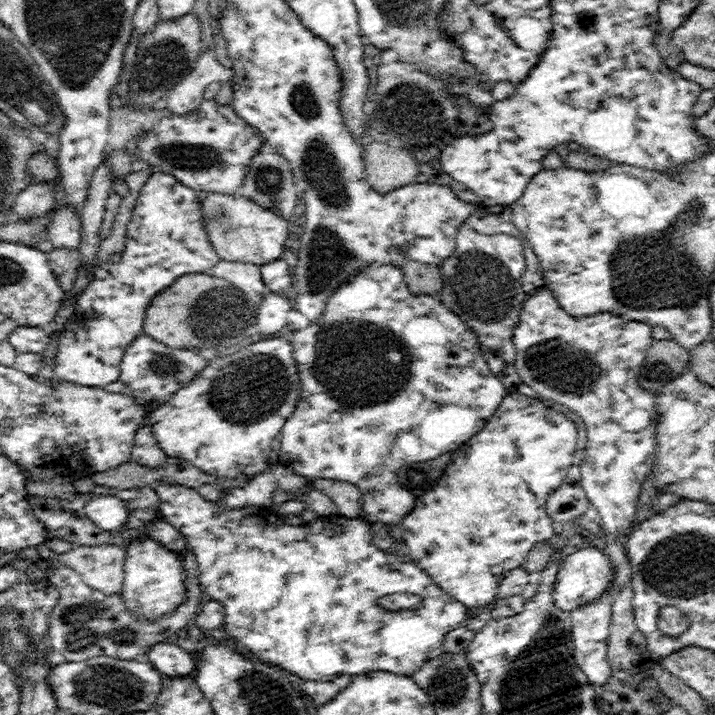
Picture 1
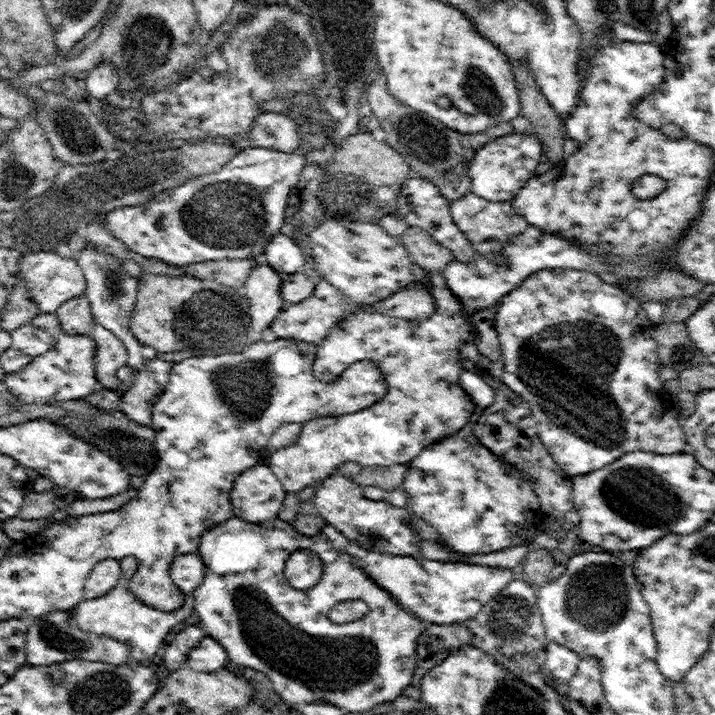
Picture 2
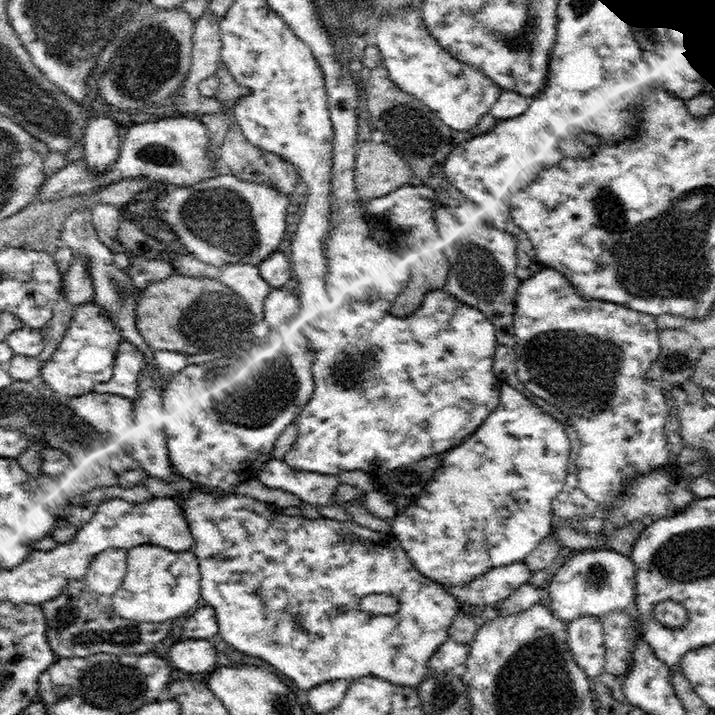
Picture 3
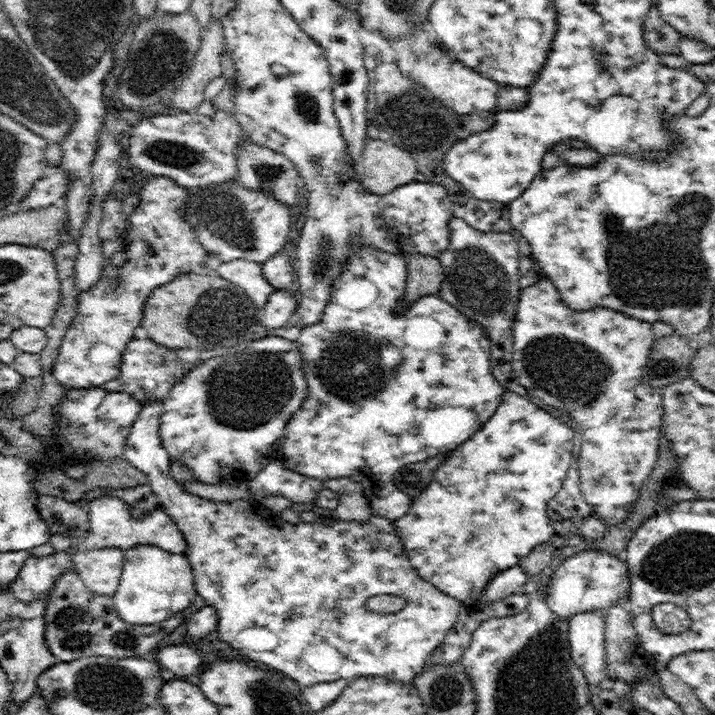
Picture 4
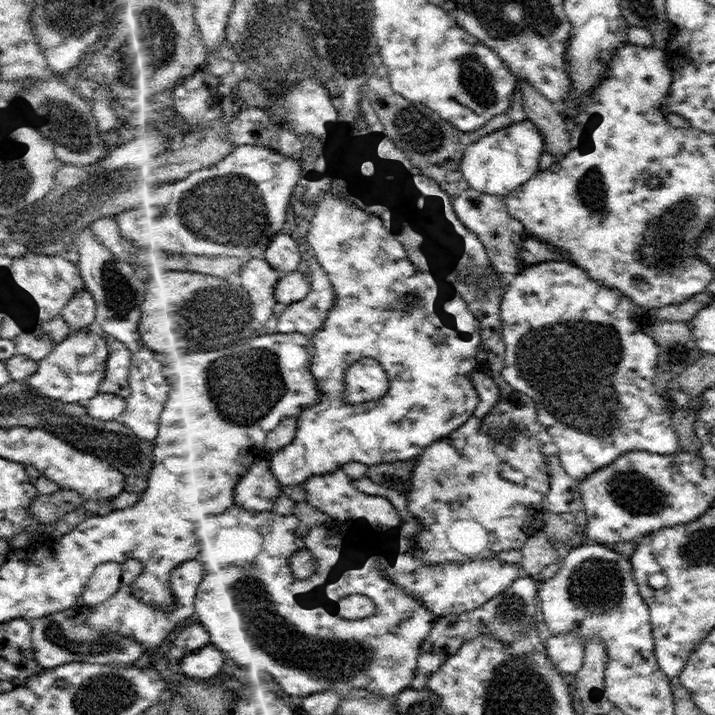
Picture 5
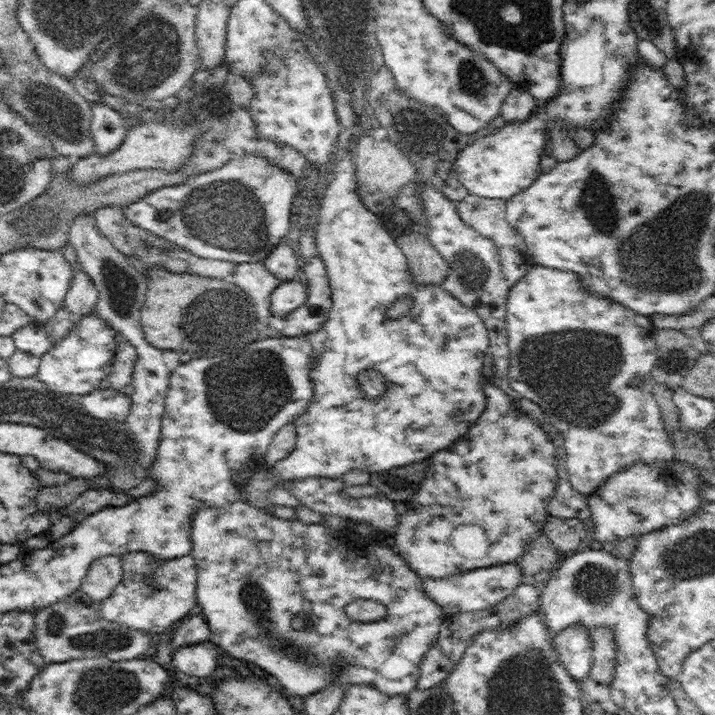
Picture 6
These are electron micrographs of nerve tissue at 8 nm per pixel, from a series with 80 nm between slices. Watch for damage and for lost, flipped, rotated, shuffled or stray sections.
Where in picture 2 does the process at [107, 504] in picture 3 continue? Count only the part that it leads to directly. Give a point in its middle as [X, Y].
[215, 419]

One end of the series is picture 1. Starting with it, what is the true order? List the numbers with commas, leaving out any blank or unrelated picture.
1, 4, 3, 6, 5, 2

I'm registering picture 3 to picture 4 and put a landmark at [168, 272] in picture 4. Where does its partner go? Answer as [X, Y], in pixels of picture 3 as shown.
[164, 275]

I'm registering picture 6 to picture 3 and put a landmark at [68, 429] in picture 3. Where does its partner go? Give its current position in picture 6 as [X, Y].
[72, 426]

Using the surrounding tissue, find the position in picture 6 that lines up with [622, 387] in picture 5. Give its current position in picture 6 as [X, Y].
[623, 391]

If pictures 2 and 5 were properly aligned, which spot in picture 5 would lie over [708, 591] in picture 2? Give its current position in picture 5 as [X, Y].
[707, 587]

